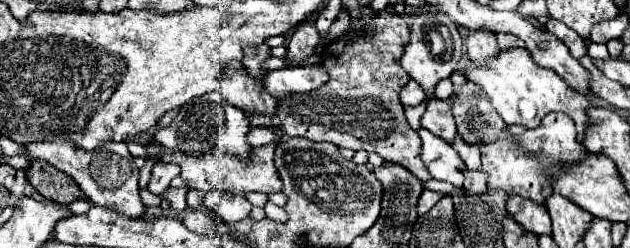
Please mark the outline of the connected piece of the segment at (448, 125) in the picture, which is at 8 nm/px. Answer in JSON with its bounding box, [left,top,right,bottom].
[421,100,455,144]

